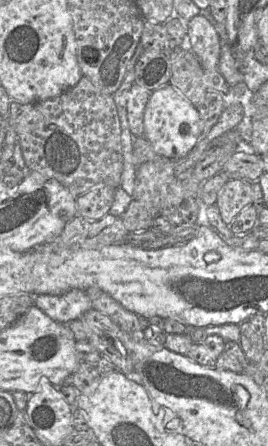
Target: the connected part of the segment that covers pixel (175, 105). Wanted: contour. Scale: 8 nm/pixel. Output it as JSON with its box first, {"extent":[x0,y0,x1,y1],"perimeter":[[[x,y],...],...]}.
{"extent":[143,83,201,160],"perimeter":[[[169,83],[151,92],[144,110],[143,122],[144,137],[154,151],[171,160],[179,160],[188,155],[201,138],[197,108]]]}

